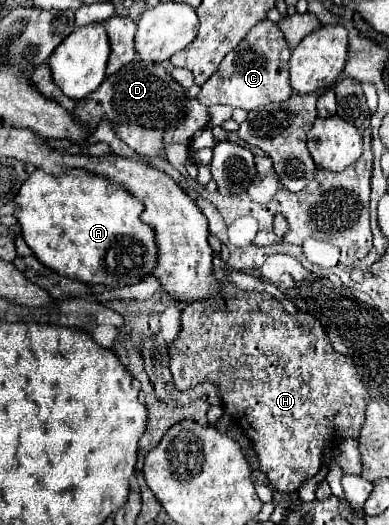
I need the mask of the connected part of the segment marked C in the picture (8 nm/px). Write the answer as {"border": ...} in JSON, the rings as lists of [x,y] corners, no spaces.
{"border":[[[263,20],[241,40],[241,44],[237,44],[233,52],[227,52],[215,76],[211,76],[201,86],[197,100],[203,106],[227,104],[231,108],[241,108],[241,110],[255,110],[263,104],[283,102],[293,94],[291,86],[287,86],[289,56],[291,56],[291,50],[281,30],[271,20]]]}

